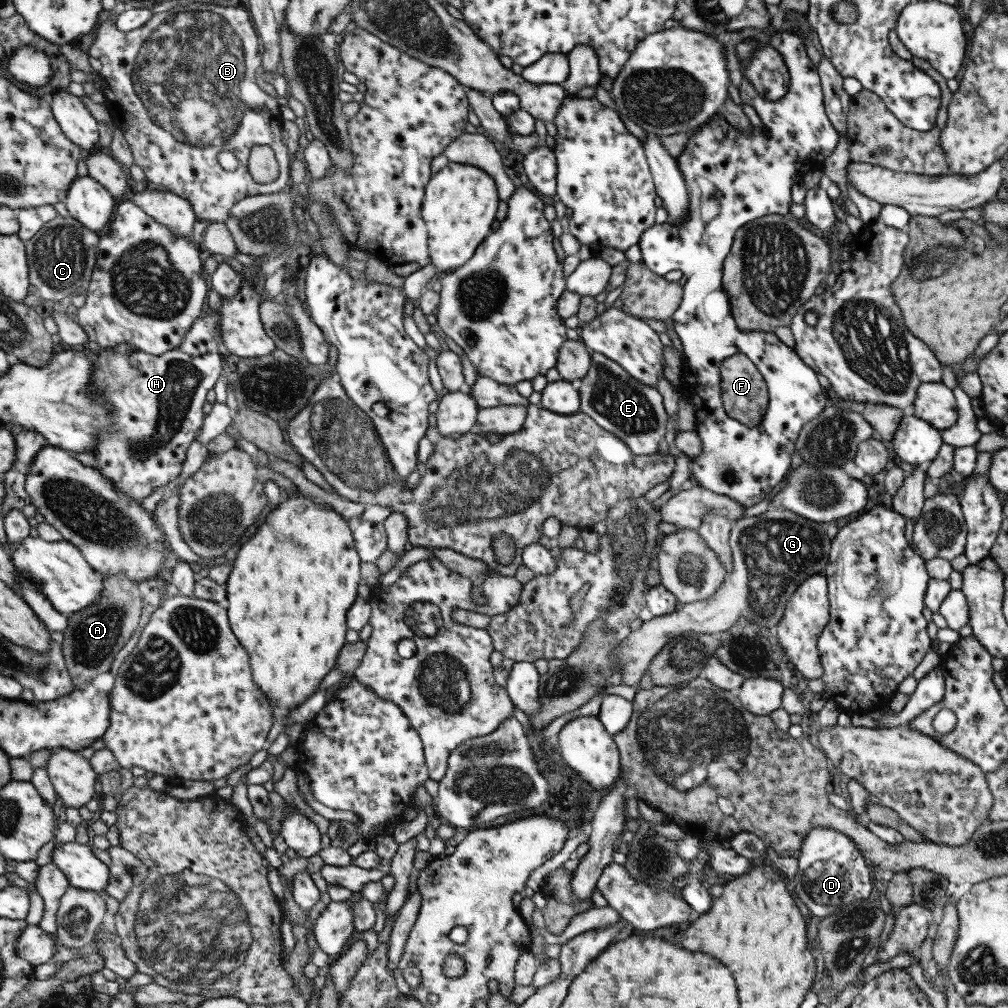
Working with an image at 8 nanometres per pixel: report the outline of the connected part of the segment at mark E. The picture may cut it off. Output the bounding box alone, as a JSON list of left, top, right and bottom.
[579,351,666,455]

